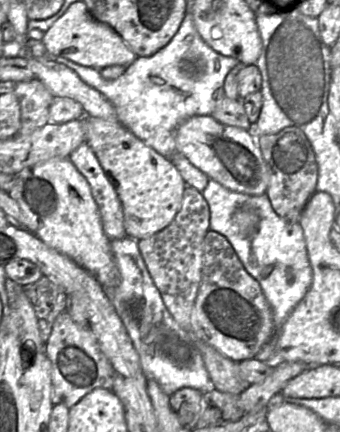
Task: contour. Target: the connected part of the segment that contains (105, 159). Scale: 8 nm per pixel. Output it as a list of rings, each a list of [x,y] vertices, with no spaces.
[[[85,115],[83,118],[79,120],[85,121],[86,142],[94,151],[100,163],[100,166],[102,167],[109,181],[114,186],[118,194],[118,197],[121,201],[122,208],[123,208],[123,215],[124,215],[124,228],[125,228],[127,237],[132,238],[134,240],[140,240],[140,239],[152,236],[160,232],[161,230],[163,230],[165,227],[167,227],[173,221],[174,217],[176,216],[176,214],[178,213],[181,207],[183,192],[187,186],[183,178],[181,177],[180,173],[178,172],[177,168],[172,163],[172,161],[160,155],[154,149],[146,145],[141,139],[136,137],[130,130],[128,130],[125,126],[123,126],[119,121],[110,121],[110,120],[105,120],[97,117],[89,117],[87,115]]]

